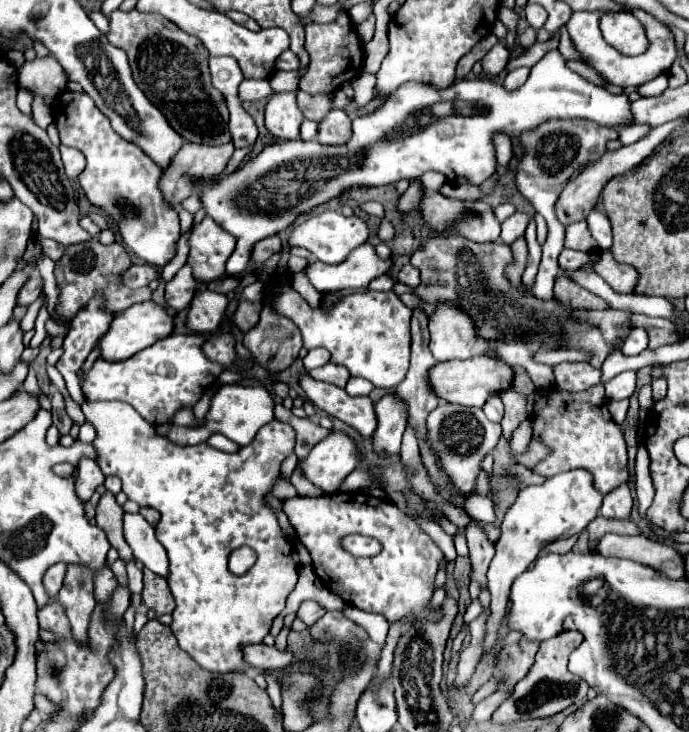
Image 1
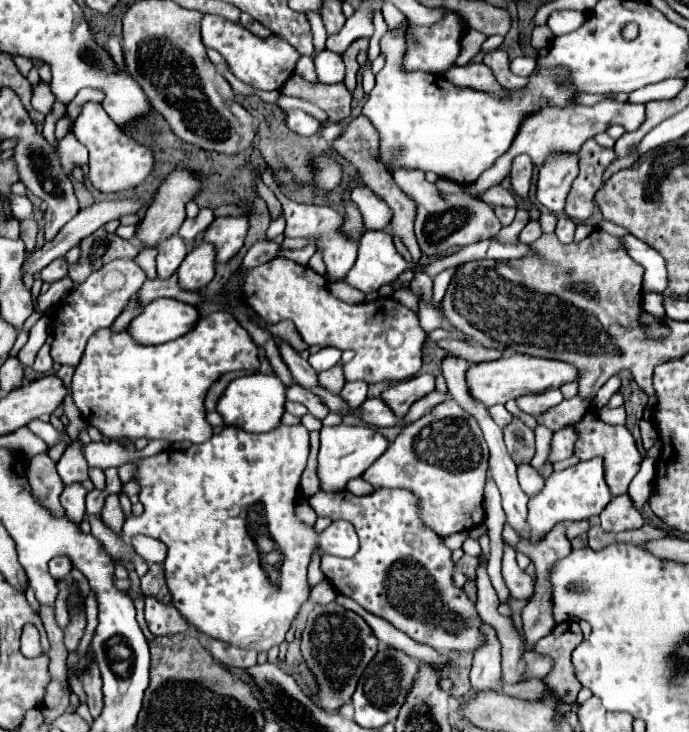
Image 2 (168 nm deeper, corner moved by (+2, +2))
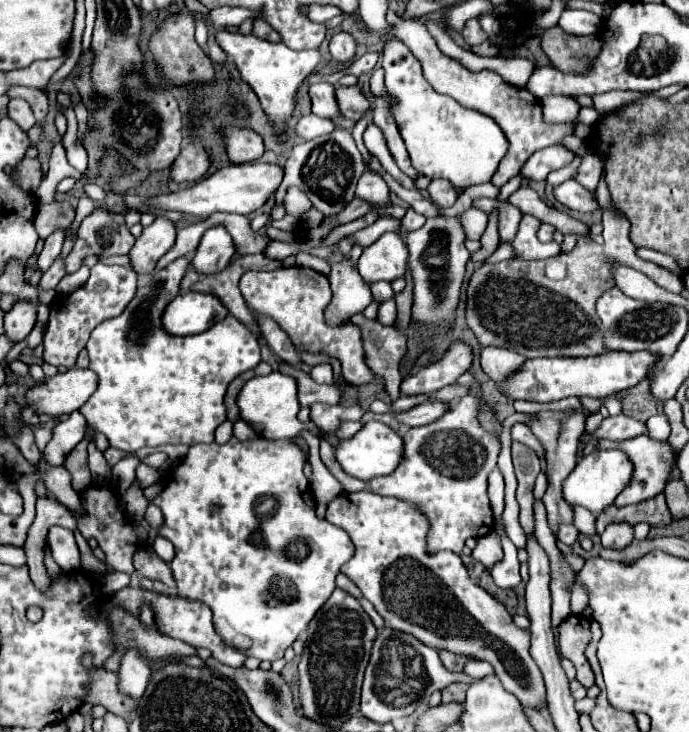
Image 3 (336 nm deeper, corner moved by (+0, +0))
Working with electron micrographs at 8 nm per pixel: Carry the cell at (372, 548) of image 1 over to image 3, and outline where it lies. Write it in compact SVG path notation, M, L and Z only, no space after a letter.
M232 438L226 444L216 444L216 442L212 442L212 444L196 444L196 446L190 448L188 456L170 472L162 494L158 494L154 498L154 504L164 514L162 528L158 532L154 532L154 530L150 530L146 520L136 522L136 534L138 534L138 538L142 542L148 540L148 545L152 545L152 540L156 536L164 536L164 538L168 538L174 544L176 556L172 560L172 572L174 572L174 578L176 578L176 584L178 584L178 594L182 598L202 600L204 604L208 604L212 608L212 612L214 612L214 628L222 636L222 640L226 640L226 644L238 648L242 654L254 656L258 660L274 662L274 660L280 660L284 656L286 648L292 646L292 642L298 638L298 634L302 630L306 630L306 626L310 624L314 614L320 610L320 606L330 598L330 594L336 588L334 578L340 572L340 566L346 560L350 560L350 556L354 554L352 552L354 546L350 544L350 538L346 536L346 532L342 532L342 528L330 524L328 520L316 516L314 494L310 490L308 478L302 474L302 466L304 466L304 454L302 454L302 450L296 444L292 444L292 440L256 438L256 440L240 442L238 438Z

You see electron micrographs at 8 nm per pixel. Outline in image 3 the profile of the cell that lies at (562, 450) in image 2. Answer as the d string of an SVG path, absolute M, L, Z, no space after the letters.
M624 414L612 418L604 418L602 420L602 426L594 432L594 434L584 434L580 440L590 440L592 436L596 438L606 438L606 440L612 440L612 442L622 442L622 440L630 440L630 438L636 438L636 436L642 436L646 434L648 428L644 422L640 420L634 420L634 418L628 418Z

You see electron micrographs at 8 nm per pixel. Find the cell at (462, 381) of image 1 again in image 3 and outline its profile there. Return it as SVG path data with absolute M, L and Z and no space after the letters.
M602 352L598 356L586 358L534 358L526 360L522 370L508 376L500 390L514 400L532 400L532 402L554 402L568 396L592 396L592 398L608 398L618 392L624 392L636 386L640 380L648 378L654 366L662 360L660 354L654 352Z

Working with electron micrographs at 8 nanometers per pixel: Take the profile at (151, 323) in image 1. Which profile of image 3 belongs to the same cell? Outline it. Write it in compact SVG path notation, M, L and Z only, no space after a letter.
M182 292L178 294L164 312L162 324L176 336L198 334L222 320L228 314L226 306L214 294Z

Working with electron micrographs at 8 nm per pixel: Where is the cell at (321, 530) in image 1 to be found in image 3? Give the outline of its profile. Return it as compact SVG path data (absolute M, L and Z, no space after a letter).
M366 490L354 494L344 492L328 504L326 520L348 532L354 544L354 556L340 570L362 590L364 598L374 604L376 612L386 620L386 624L390 624L392 628L402 628L402 632L410 632L414 638L422 640L430 648L446 648L456 654L490 662L496 668L496 676L500 678L502 686L510 694L514 694L526 708L538 708L542 704L548 704L542 674L528 652L530 632L518 628L504 604L500 604L494 596L490 596L484 588L470 580L468 570L458 554L430 554L426 550L426 532L430 526L422 512L418 512L418 508L402 500L378 496Z

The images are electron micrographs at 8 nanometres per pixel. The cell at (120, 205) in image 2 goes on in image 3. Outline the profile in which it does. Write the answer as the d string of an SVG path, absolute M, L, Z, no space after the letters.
M246 162L246 164L234 164L234 166L224 166L216 174L184 188L174 194L162 194L158 198L146 200L150 206L158 206L164 210L178 210L184 214L192 214L198 218L208 218L216 212L230 212L230 214L252 214L260 210L266 200L278 190L282 184L284 170L278 164L264 164L264 162Z

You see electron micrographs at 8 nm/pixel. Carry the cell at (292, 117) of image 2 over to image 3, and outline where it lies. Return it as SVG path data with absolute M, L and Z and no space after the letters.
M308 114L304 118L300 118L298 126L296 126L296 134L302 138L302 140L314 140L322 134L330 134L332 132L332 124L330 120L326 118L318 118L314 114Z

